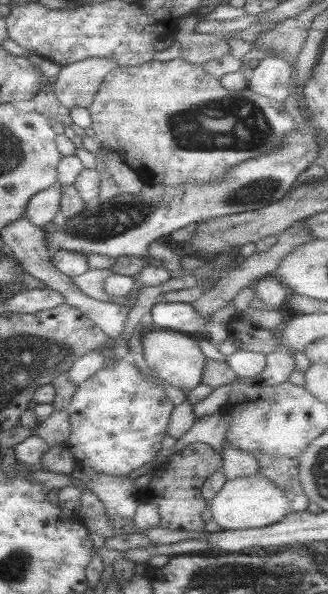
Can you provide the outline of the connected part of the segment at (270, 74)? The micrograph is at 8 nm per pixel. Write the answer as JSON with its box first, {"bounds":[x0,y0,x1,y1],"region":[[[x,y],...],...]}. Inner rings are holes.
{"bounds":[247,56,291,102],"region":[[[267,56],[251,70],[247,89],[267,97],[272,102],[282,102],[291,91],[291,65],[278,56]]]}

